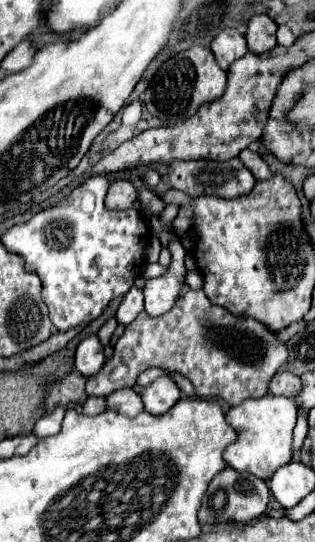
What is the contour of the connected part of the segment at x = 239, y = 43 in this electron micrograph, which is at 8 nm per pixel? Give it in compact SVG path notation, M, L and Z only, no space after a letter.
M224 29L224 31L220 31L220 35L212 41L212 47L210 49L212 49L214 57L216 57L216 63L224 71L236 59L240 59L248 51L244 35L240 35L236 29Z

